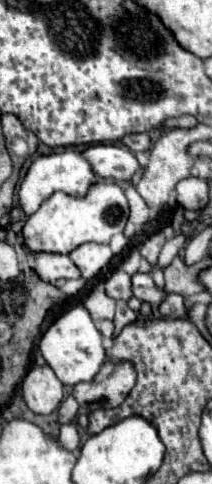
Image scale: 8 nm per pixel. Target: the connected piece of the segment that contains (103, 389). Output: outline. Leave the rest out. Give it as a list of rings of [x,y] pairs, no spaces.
[[[107,360],[91,384],[73,386],[73,396],[79,406],[93,412],[99,408],[117,408],[137,382],[133,362]]]

